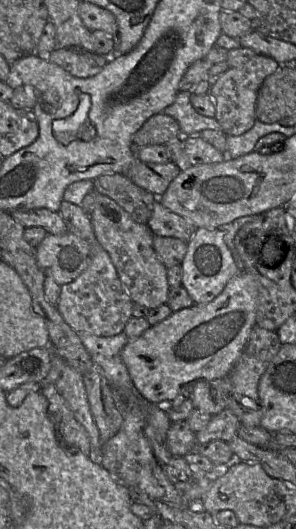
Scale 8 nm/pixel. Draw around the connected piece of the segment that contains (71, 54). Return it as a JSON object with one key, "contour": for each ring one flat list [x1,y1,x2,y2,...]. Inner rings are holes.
{"contour":[[56,48,48,55,48,60,54,63,74,77,92,77,105,67,110,57,70,48]]}

